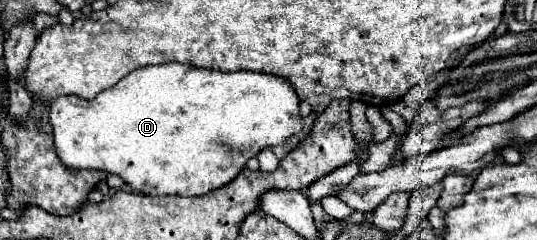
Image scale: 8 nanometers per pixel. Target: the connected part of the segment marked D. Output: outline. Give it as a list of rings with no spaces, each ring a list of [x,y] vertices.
[[[164,63],[164,65],[152,65],[152,67],[142,67],[126,77],[120,79],[114,87],[102,91],[96,99],[86,101],[74,95],[64,95],[52,101],[50,105],[50,125],[54,129],[54,145],[56,153],[62,159],[62,163],[70,169],[100,169],[106,173],[120,175],[134,191],[144,193],[144,195],[204,195],[216,187],[226,185],[232,181],[242,167],[246,165],[248,159],[256,157],[262,149],[266,147],[276,147],[296,135],[302,129],[302,117],[300,117],[300,99],[296,91],[292,89],[288,79],[282,79],[278,75],[268,75],[268,73],[258,73],[258,71],[236,71],[236,73],[222,73],[222,71],[210,71],[210,69],[200,69],[194,65],[184,65],[184,63]]]

